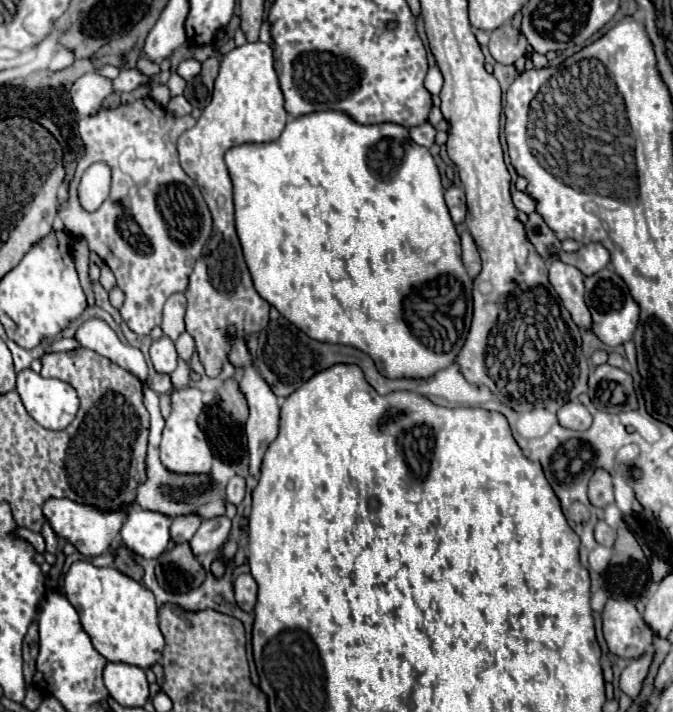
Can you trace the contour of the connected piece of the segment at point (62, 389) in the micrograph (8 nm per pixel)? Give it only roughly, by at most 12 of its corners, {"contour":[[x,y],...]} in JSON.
{"contour":[[18,373],[16,391],[30,417],[54,431],[80,405],[74,387]]}

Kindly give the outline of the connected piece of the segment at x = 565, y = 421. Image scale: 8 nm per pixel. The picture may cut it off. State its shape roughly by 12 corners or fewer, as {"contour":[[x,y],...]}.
{"contour":[[568,401],[558,411],[558,423],[586,431],[592,415],[580,401]]}

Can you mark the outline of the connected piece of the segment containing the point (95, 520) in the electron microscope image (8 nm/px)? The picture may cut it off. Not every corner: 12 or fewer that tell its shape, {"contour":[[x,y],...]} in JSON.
{"contour":[[70,499],[42,507],[52,531],[84,557],[118,537],[122,511],[104,513]]}

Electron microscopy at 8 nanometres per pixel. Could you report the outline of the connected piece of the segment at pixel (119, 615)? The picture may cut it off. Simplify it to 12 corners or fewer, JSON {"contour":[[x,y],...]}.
{"contour":[[76,561],[64,577],[94,649],[150,669],[164,637],[152,591]]}

